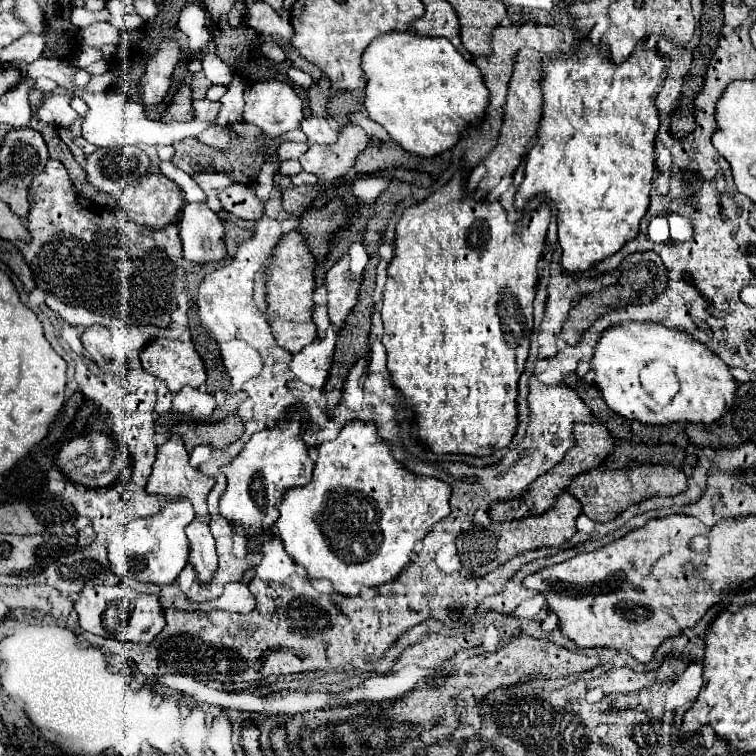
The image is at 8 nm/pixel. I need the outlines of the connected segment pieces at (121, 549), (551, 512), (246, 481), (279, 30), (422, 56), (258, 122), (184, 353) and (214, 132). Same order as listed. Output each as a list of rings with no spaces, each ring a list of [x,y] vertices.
[[[172,499],[156,513],[138,517],[126,525],[120,525],[112,537],[106,539],[112,569],[118,577],[130,575],[136,581],[172,585],[180,571],[188,565],[188,537],[184,527],[194,519],[194,509],[188,499]]]
[[[562,491],[562,495],[558,495],[558,499],[554,501],[554,507],[550,507],[542,515],[534,515],[530,519],[502,521],[502,523],[492,521],[486,527],[474,527],[470,531],[464,531],[456,539],[458,555],[462,561],[462,573],[482,577],[482,575],[490,573],[494,567],[506,563],[508,559],[512,559],[514,555],[518,555],[522,551],[544,547],[544,545],[560,545],[560,543],[568,541],[576,533],[574,521],[580,515],[580,511],[582,511],[582,507],[576,501],[576,497],[570,495],[568,491]]]
[[[302,405],[292,407],[286,411],[286,419],[276,421],[276,427],[256,431],[238,457],[222,467],[228,485],[220,497],[220,515],[232,523],[240,521],[246,535],[264,535],[264,527],[272,529],[278,519],[276,501],[282,493],[288,487],[300,487],[310,481],[314,463],[308,457],[308,447],[304,443],[306,427],[308,411]]]
[[[264,1],[248,5],[248,25],[254,27],[262,36],[280,36],[290,41],[292,38],[292,24],[289,18],[282,18]]]
[[[388,31],[386,35],[378,35],[362,55],[362,71],[366,75],[364,109],[368,117],[380,123],[406,151],[422,157],[432,157],[454,147],[460,131],[470,121],[476,123],[488,105],[488,91],[480,69],[466,61],[454,45],[442,37],[426,37],[412,31]]]
[[[273,79],[255,82],[249,86],[244,91],[246,105],[244,105],[244,115],[242,115],[246,123],[254,123],[256,127],[262,129],[264,135],[270,135],[270,137],[278,137],[282,133],[294,131],[300,125],[300,121],[304,117],[302,115],[304,103],[288,83]]]
[[[158,337],[140,351],[142,367],[166,381],[172,393],[178,393],[184,385],[200,387],[206,381],[204,365],[190,341]]]
[[[210,127],[206,129],[200,137],[198,137],[202,143],[210,145],[210,147],[216,147],[216,149],[228,149],[230,145],[230,137],[228,137],[228,129],[226,127]]]

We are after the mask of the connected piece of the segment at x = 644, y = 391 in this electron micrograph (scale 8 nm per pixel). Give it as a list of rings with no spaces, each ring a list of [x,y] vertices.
[[[632,321],[608,327],[598,337],[598,347],[594,347],[590,365],[594,371],[594,383],[606,405],[626,419],[636,419],[650,425],[666,425],[672,421],[712,423],[728,411],[736,391],[736,381],[730,375],[728,365],[718,359],[718,355],[694,341],[690,335],[658,323]]]

